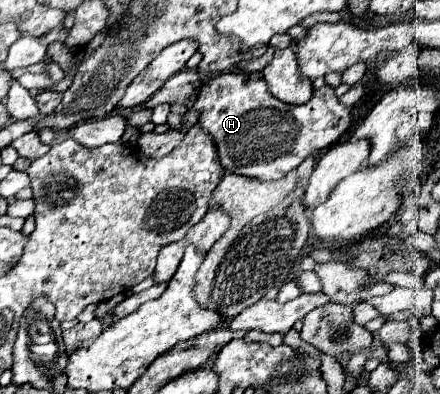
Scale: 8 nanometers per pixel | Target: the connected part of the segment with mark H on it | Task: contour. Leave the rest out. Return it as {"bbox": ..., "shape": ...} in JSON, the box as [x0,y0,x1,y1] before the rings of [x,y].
{"bbox":[195,72,351,180],"shape":[[[253,72],[247,76],[245,74],[221,74],[209,80],[201,88],[201,94],[195,102],[195,110],[201,112],[199,124],[203,124],[203,128],[211,132],[211,136],[215,138],[221,166],[227,172],[237,172],[241,176],[253,176],[253,178],[265,178],[265,180],[283,178],[287,172],[297,168],[305,160],[305,156],[309,156],[311,152],[317,152],[317,150],[323,150],[335,144],[339,136],[351,124],[351,110],[339,102],[331,86],[325,84],[323,88],[315,90],[313,98],[305,104],[299,104],[299,106],[283,104],[273,94],[269,94],[261,72]]]}

